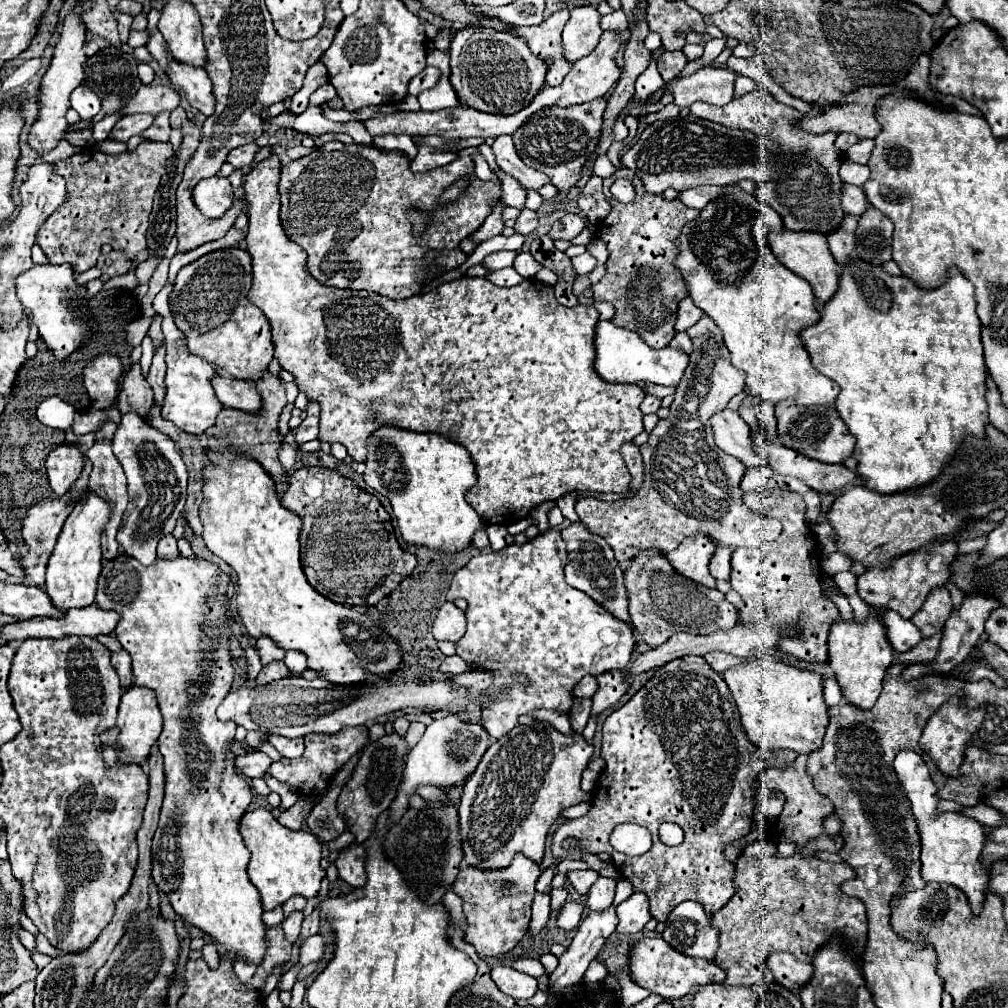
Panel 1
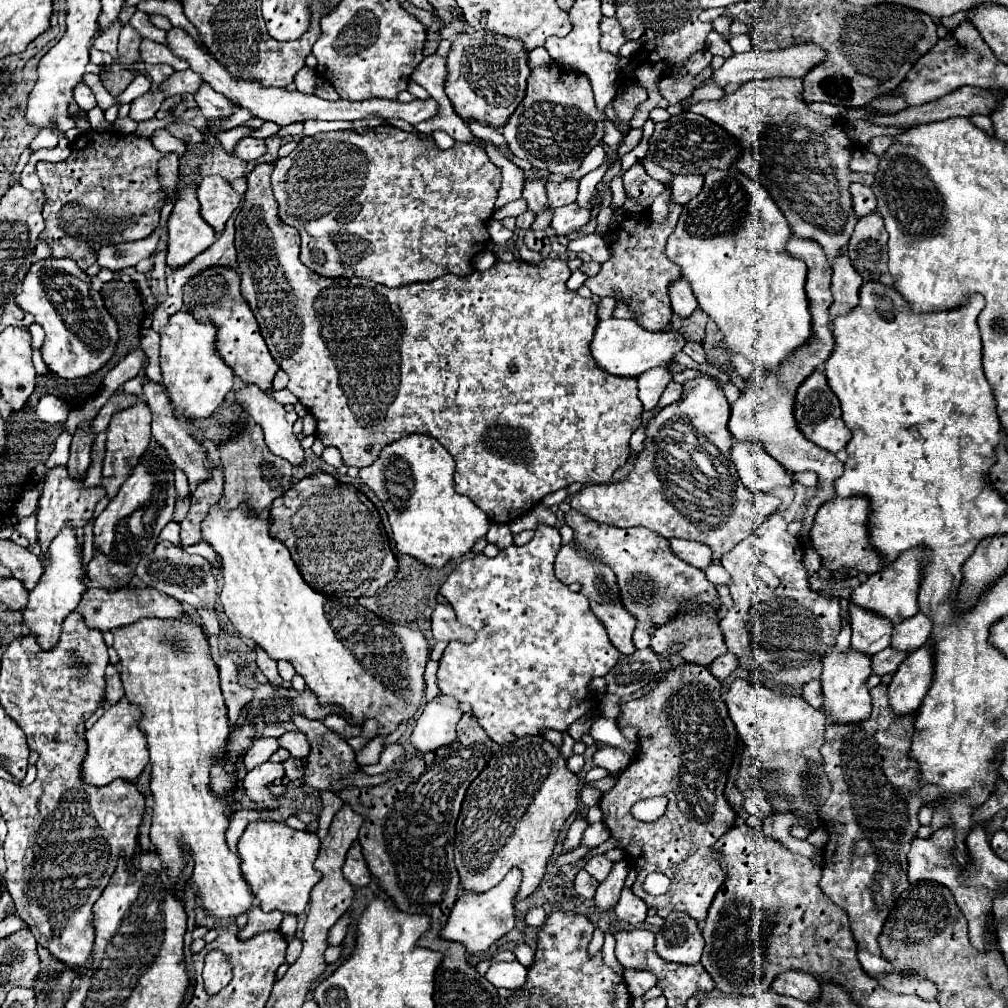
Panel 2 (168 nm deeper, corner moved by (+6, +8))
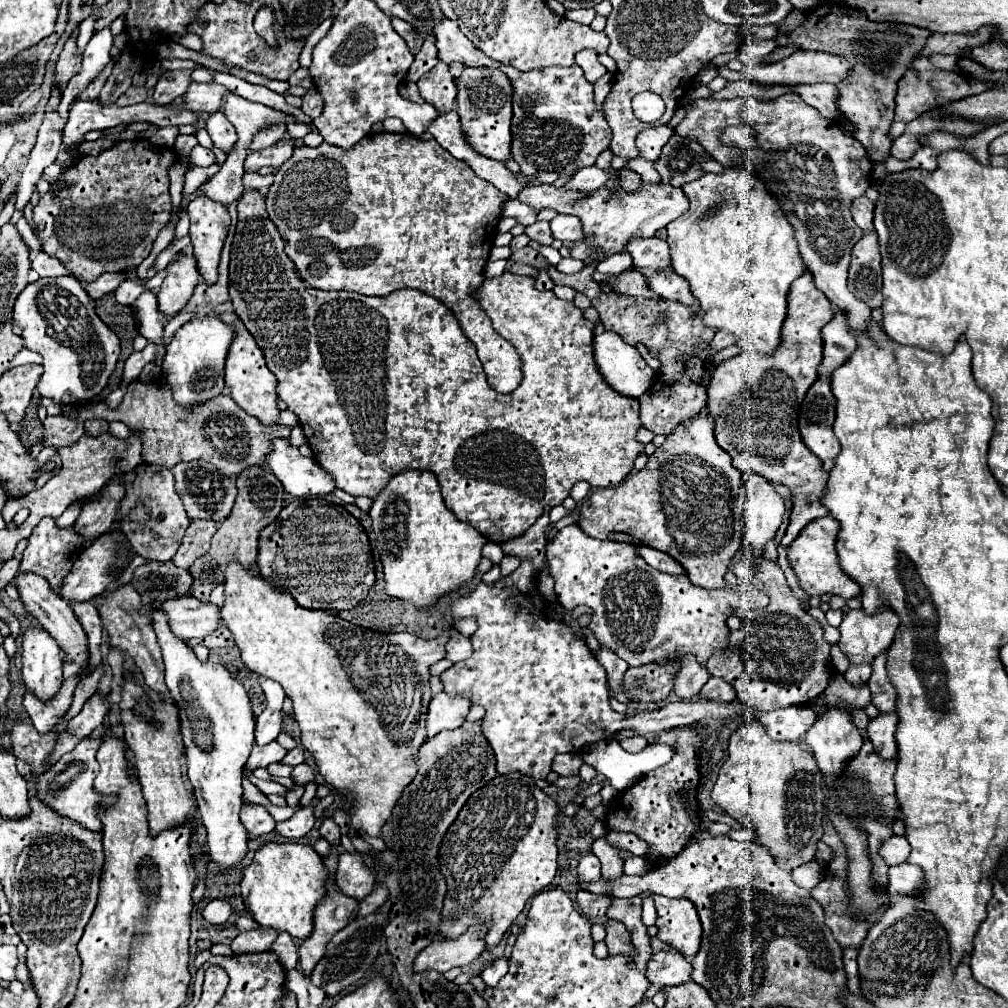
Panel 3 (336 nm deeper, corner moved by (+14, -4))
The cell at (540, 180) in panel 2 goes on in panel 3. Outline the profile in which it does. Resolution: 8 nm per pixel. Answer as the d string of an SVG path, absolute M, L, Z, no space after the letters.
M537 221L531 227L527 227L527 235L531 241L537 241L541 245L551 245L553 243L553 235L549 229L547 221Z

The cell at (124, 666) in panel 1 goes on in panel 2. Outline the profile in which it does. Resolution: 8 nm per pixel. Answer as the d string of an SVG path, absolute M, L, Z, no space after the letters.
M109 663L105 679L107 679L107 701L113 705L117 699L121 699L125 695L123 683L121 683L121 677L119 677L119 667Z

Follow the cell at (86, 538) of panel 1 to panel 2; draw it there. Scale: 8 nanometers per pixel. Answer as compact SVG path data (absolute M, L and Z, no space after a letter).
M71 523L63 525L59 535L51 541L47 553L49 555L47 555L45 571L43 571L39 583L35 585L35 589L31 589L29 605L23 615L23 623L31 629L31 633L39 635L39 643L43 649L49 649L57 643L63 619L77 607L83 593L87 591L87 585L85 585L87 575L85 575L85 567L83 567L81 547L79 547L79 539L77 539Z

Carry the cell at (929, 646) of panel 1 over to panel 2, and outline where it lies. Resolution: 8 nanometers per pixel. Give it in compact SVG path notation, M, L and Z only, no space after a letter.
M887 647L879 653L873 655L873 673L879 673L879 675L885 675L885 673L895 673L897 667L905 661L909 653L907 651L899 651L899 649L893 649L893 647Z

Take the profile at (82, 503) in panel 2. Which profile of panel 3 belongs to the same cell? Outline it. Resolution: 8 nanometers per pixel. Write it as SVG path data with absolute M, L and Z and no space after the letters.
M49 517L41 520L41 523L33 529L33 533L31 533L31 537L27 541L29 543L27 543L27 549L23 551L19 573L35 573L35 575L41 575L41 577L45 577L49 581L49 585L51 585L53 591L59 591L65 573L69 573L69 569L73 567L73 561L85 549L85 541L73 531L73 527L59 529L55 525L55 519L49 519Z

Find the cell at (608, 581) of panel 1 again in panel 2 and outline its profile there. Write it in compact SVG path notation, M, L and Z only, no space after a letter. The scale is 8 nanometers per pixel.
M571 541L567 545L561 545L561 549L557 553L557 559L555 559L555 575L557 575L557 579L561 579L567 585L571 585L571 583L579 583L581 585L581 593L589 599L593 613L607 627L607 633L609 633L613 645L623 655L629 655L629 653L635 651L633 631L635 631L637 619L625 609L625 605L621 601L617 577L615 577L615 573L613 573L613 569L609 565L605 565L599 557L593 557L593 553L589 553L585 547L581 547L575 541Z

